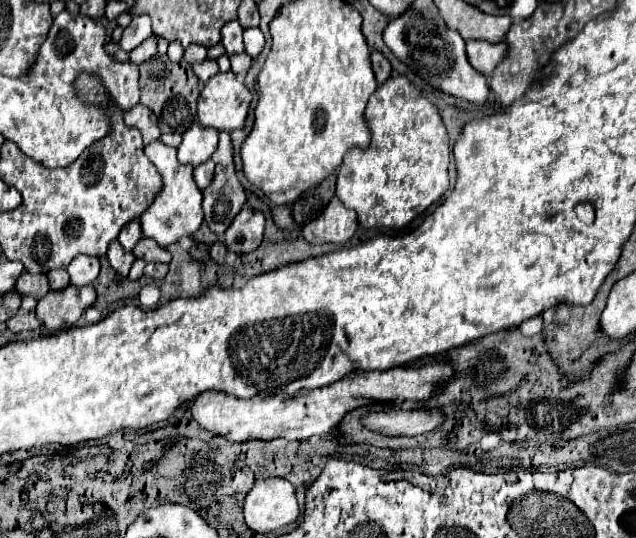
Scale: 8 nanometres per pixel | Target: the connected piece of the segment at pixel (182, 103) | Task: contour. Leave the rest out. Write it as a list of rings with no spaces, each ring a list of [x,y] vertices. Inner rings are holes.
[[[154,55],[140,67],[140,103],[148,105],[156,117],[162,133],[184,133],[196,119],[196,101],[200,95],[200,81],[196,79],[192,65],[172,63],[168,55]]]

